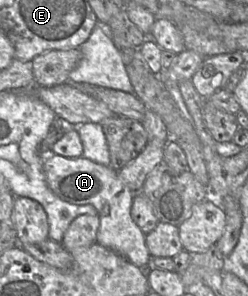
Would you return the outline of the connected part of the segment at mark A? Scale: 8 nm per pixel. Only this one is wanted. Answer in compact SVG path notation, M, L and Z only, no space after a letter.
M54 153L44 157L43 170L49 188L60 199L75 205L93 205L96 208L100 220L96 243L120 254L141 269L148 267L151 255L146 246L146 235L131 217L135 194L119 179L118 172L83 156L67 158Z

